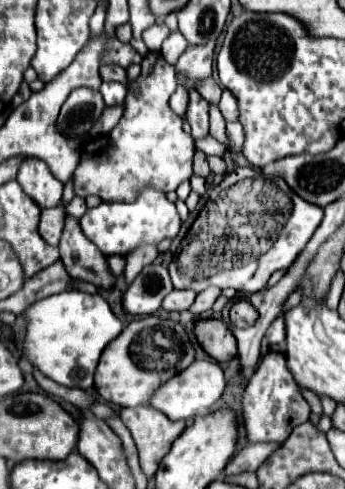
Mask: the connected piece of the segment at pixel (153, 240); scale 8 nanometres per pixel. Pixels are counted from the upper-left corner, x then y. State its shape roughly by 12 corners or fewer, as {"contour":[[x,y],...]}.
{"contour":[[165,193],[101,203],[81,219],[109,257],[175,239],[181,221]]}

